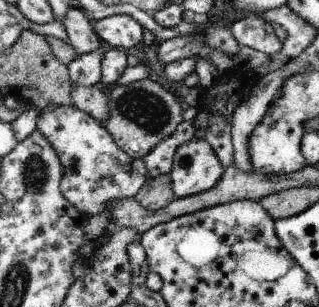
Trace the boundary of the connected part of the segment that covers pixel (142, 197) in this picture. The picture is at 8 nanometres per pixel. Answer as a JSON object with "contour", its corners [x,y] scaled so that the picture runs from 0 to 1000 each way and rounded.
{"contour":[[[530,570],[464,580],[448,616],[426,635],[429,661],[458,684],[492,687],[533,664],[552,642]]]}

